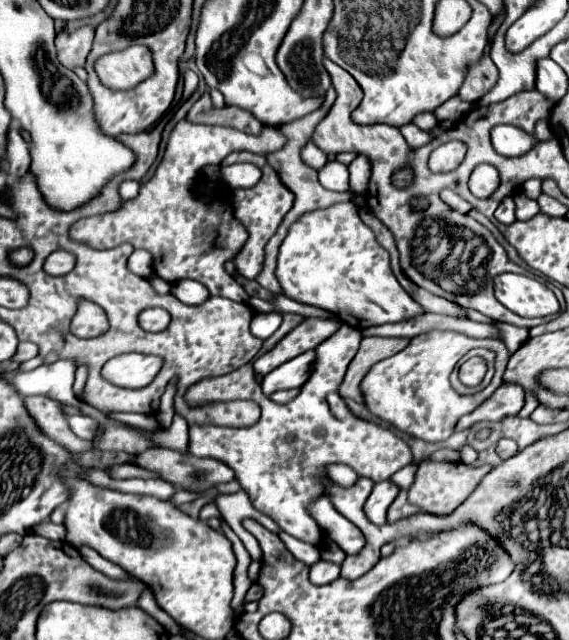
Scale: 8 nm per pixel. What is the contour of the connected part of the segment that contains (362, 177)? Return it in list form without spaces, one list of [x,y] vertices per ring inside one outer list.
[[[357,155],[349,165],[349,173],[351,173],[351,189],[355,193],[365,193],[369,185],[369,173],[371,173],[369,159],[365,155]]]

